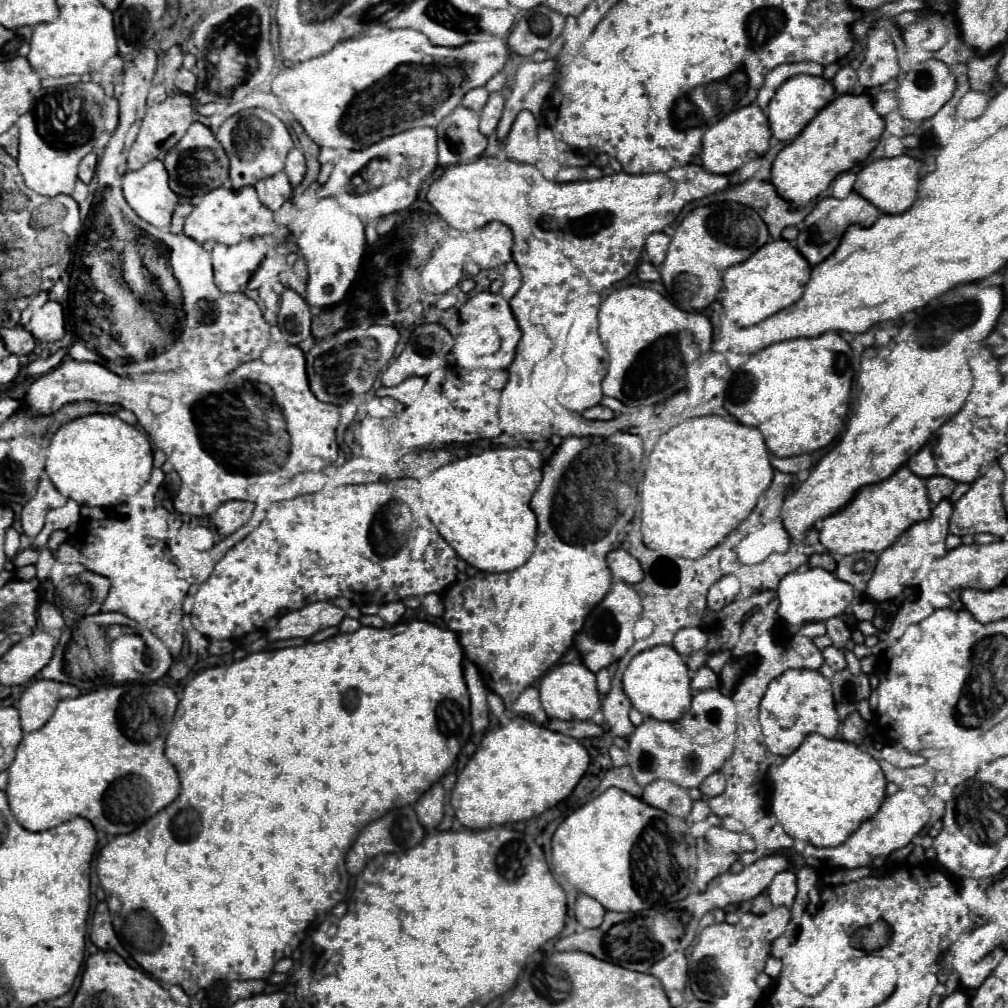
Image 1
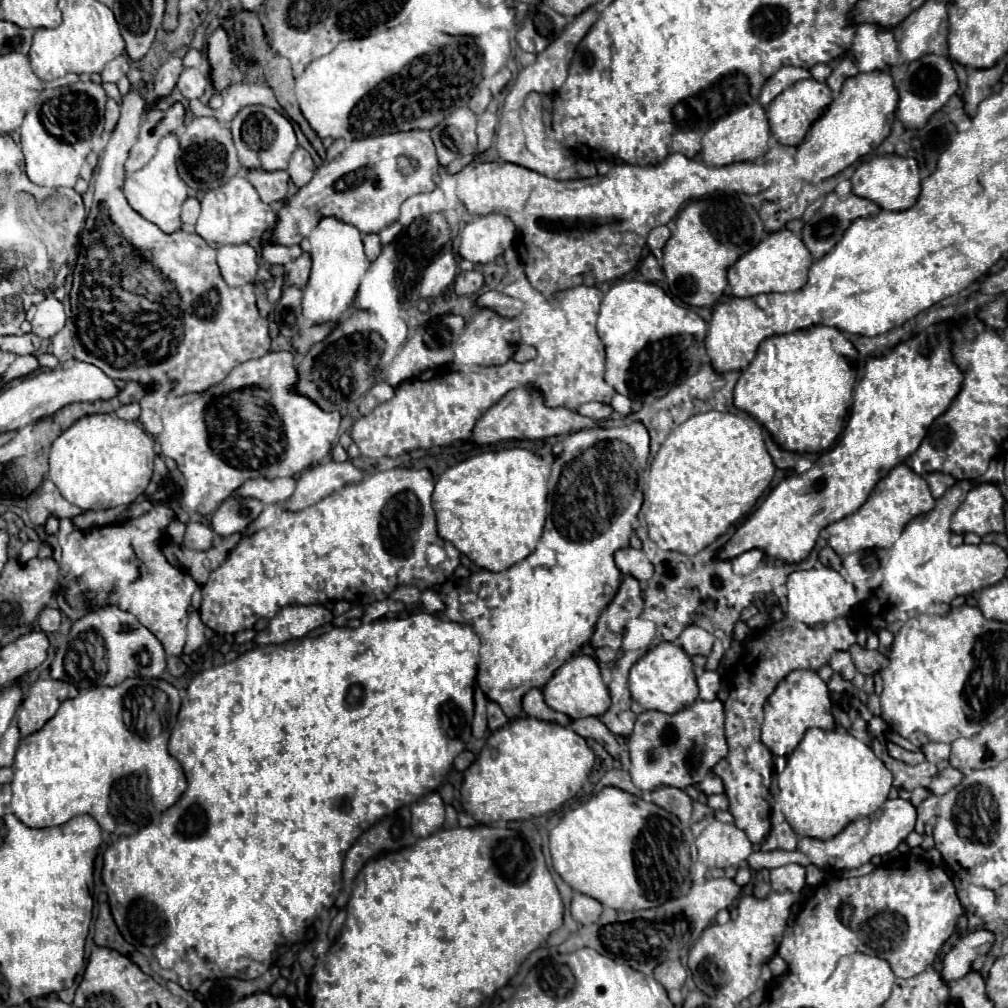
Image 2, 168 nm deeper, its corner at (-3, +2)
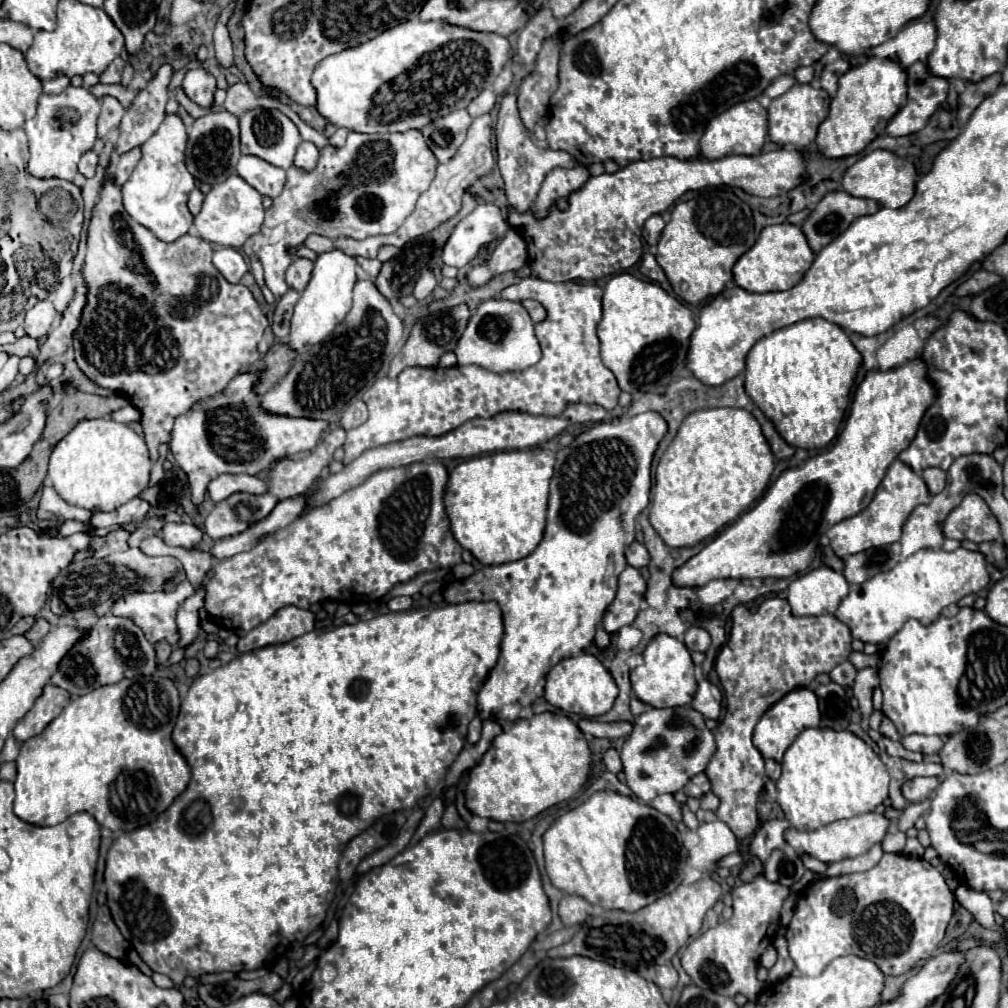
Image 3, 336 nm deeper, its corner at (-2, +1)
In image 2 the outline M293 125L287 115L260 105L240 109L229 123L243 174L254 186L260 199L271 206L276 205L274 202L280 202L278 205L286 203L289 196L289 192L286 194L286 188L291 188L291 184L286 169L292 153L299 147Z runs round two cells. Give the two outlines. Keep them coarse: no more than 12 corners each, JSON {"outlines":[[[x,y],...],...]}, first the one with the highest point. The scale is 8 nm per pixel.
{"outlines":[[[246,106],[229,123],[242,170],[287,169],[287,115]],[[286,169],[244,170],[260,199],[286,203],[291,188]]]}

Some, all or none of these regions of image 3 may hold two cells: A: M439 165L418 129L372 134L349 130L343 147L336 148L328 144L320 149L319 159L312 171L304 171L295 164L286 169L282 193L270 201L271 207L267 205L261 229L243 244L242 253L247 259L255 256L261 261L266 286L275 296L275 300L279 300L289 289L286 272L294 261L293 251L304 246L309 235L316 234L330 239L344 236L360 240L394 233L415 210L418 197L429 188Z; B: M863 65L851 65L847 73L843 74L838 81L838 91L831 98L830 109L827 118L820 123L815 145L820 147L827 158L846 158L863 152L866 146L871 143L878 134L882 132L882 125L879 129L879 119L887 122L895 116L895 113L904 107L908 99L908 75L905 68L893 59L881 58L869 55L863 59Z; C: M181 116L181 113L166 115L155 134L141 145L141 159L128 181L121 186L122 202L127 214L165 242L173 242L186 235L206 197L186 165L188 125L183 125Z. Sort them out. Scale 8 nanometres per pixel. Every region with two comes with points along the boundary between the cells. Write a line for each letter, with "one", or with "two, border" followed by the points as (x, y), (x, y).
A: one
B: one
C: two, border (197, 187), (187, 197), (187, 207), (193, 215)

